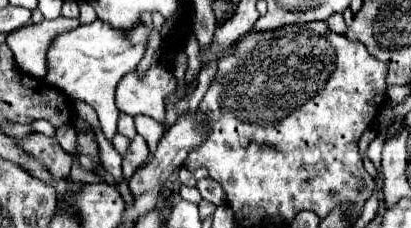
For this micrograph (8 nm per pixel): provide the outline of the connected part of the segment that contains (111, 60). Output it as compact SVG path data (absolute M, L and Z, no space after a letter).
M95 20L91 24L81 24L75 30L57 34L47 48L47 82L63 94L93 106L99 114L101 130L109 142L113 142L117 134L119 116L119 108L115 106L115 86L139 64L147 46L147 36L149 30L143 24L133 32L123 34L113 30L109 24Z

